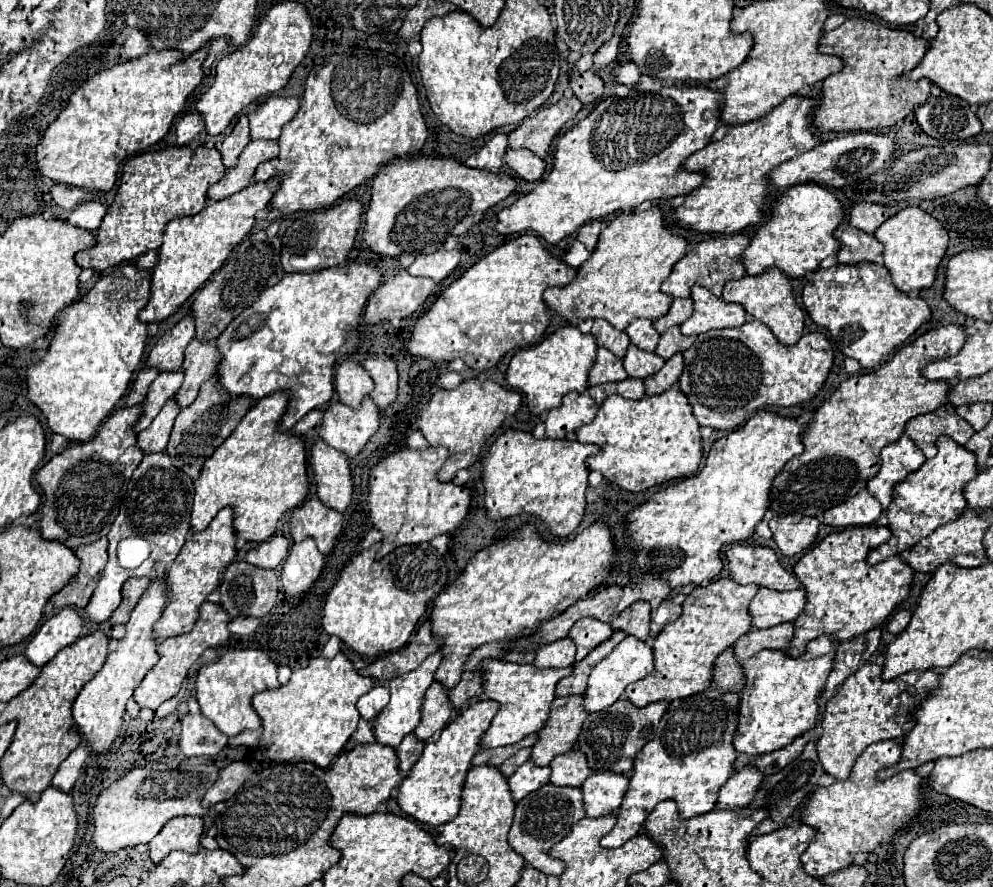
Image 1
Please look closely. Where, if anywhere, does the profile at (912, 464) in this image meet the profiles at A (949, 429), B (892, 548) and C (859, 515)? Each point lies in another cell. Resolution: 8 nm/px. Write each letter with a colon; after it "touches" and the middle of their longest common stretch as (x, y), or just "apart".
A: touches (916, 445)
B: touches (901, 481)
C: touches (875, 498)

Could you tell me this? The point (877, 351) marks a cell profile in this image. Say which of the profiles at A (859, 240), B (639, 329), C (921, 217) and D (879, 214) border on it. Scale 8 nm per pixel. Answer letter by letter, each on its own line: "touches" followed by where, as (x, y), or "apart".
A: touches (859, 261)
B: apart
C: touches (893, 282)
D: apart

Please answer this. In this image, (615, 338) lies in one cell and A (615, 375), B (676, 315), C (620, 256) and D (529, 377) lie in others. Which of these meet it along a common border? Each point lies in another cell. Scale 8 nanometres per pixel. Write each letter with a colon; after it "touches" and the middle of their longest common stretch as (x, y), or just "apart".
A: touches (611, 352)
B: apart
C: touches (610, 323)
D: touches (596, 338)

